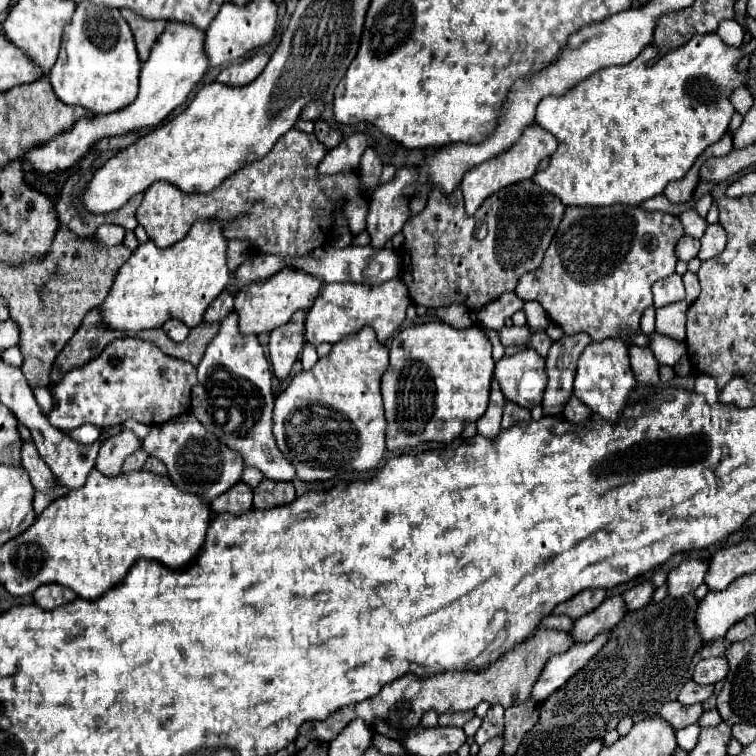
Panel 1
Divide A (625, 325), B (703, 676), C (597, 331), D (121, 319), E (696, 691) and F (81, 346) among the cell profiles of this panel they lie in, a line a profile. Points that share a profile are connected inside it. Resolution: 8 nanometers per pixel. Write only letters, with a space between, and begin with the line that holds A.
A C
B
D
E
F

